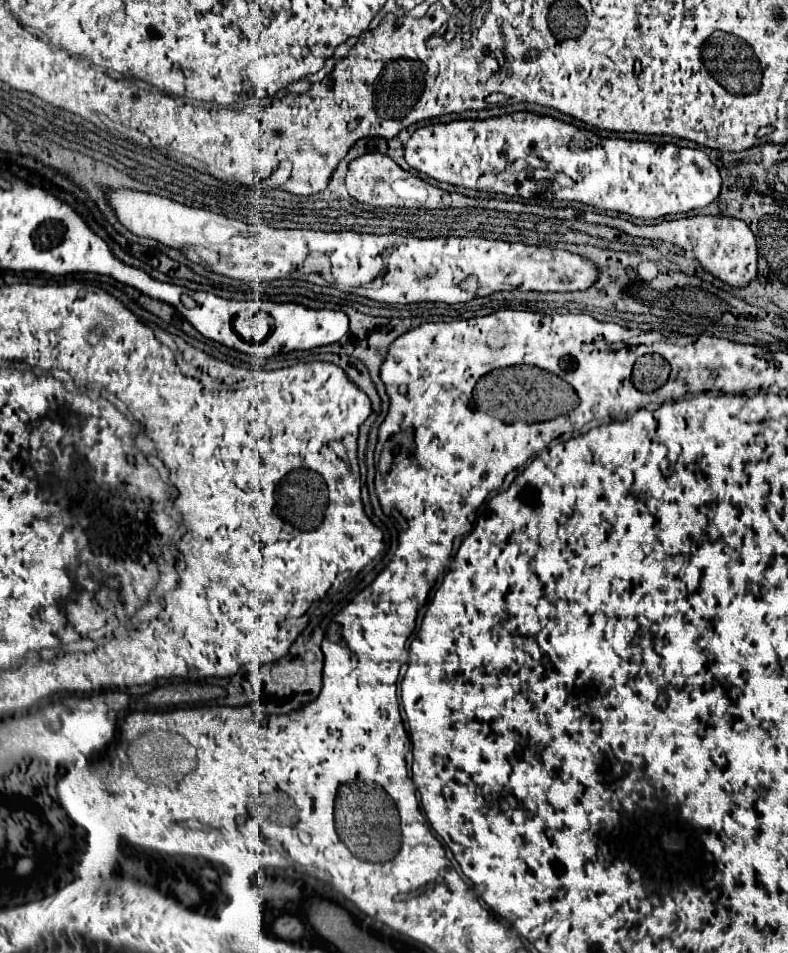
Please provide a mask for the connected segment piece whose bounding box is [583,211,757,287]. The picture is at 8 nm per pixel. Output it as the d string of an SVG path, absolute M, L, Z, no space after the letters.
M585 211L583 219L589 221L589 223L617 227L623 233L629 233L629 235L635 235L635 237L661 239L661 241L669 241L669 243L679 245L679 247L693 247L695 259L705 267L705 271L709 271L711 275L729 283L731 287L745 287L757 277L755 237L753 237L749 225L743 223L741 219L695 215L695 217L675 219L675 221L663 221L663 223L657 223L657 225L635 225L635 223L625 221L621 217L607 217L607 215L593 213L593 211Z

